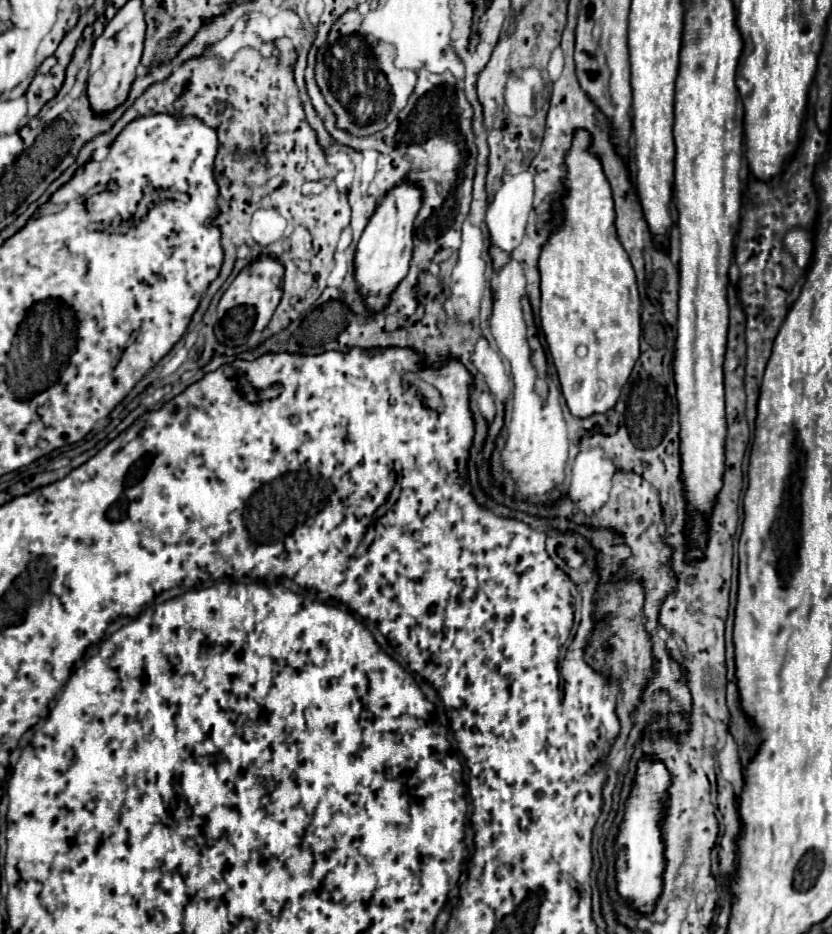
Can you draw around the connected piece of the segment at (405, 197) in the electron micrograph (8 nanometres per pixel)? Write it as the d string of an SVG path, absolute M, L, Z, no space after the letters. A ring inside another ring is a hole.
M402 182L390 190L378 204L372 220L356 244L354 280L368 310L382 310L392 296L392 290L406 278L412 258L412 222L422 206L422 192L412 182Z

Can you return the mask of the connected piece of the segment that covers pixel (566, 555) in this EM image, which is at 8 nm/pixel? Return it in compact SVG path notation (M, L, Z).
M560 546L560 548L558 548L558 554L560 554L560 556L568 562L568 566L572 566L572 568L578 568L578 566L584 562L584 556L580 556L574 548L568 550L568 548Z

